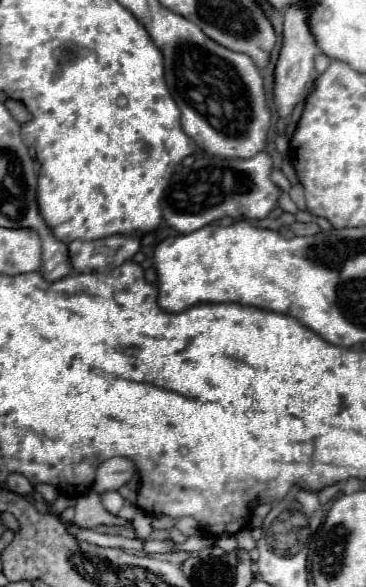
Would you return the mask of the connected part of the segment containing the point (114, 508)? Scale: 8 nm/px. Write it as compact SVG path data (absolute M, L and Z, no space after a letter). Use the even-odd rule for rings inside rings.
M110 491L108 495L102 495L102 505L104 505L104 509L108 509L110 513L116 515L116 513L122 509L124 499L122 499L116 491Z

